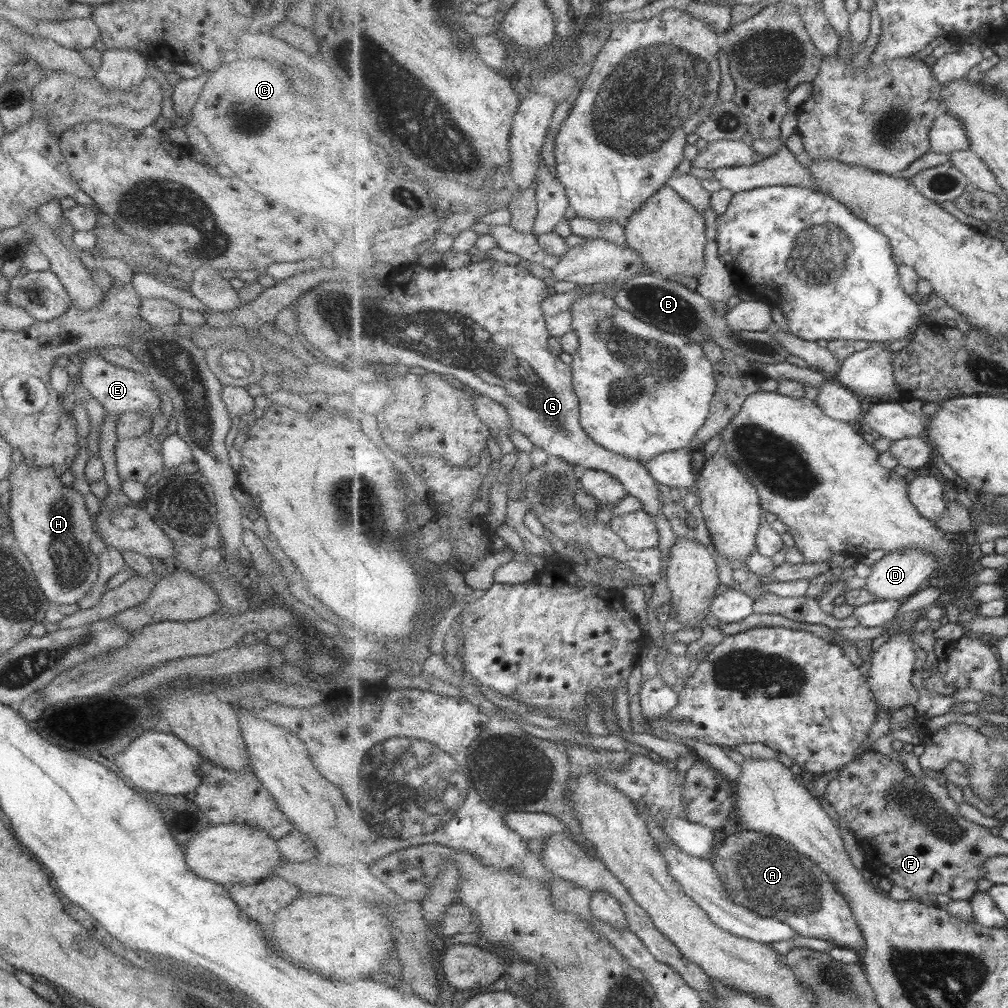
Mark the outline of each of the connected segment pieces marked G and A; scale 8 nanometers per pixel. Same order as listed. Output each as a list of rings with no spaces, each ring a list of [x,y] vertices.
[[[486,258],[478,263],[469,263],[460,269],[447,269],[445,265],[437,266],[421,266],[418,264],[412,264],[406,270],[403,270],[401,274],[393,274],[389,278],[388,282],[393,284],[393,304],[389,304],[389,308],[385,306],[383,310],[383,301],[381,298],[381,306],[377,306],[375,310],[375,322],[371,320],[373,318],[373,296],[367,298],[368,293],[365,290],[355,290],[353,286],[347,284],[346,281],[333,280],[333,281],[323,281],[318,285],[315,285],[310,291],[303,293],[303,296],[299,298],[296,302],[295,307],[295,335],[301,338],[304,344],[307,346],[315,355],[317,352],[317,357],[325,358],[326,361],[334,364],[343,364],[343,367],[347,367],[347,364],[359,364],[362,366],[375,366],[384,368],[387,370],[403,370],[408,367],[418,367],[425,368],[426,371],[431,373],[450,374],[453,378],[459,380],[463,385],[470,387],[474,393],[480,395],[486,395],[488,398],[499,402],[502,406],[507,408],[509,411],[509,417],[513,421],[513,427],[522,434],[525,434],[533,444],[542,450],[546,451],[549,456],[555,456],[557,458],[563,458],[566,462],[571,465],[576,465],[580,470],[601,470],[602,472],[608,473],[609,475],[615,476],[619,479],[623,486],[626,486],[626,491],[629,495],[639,498],[641,502],[646,506],[644,508],[651,516],[654,518],[657,515],[662,515],[661,513],[661,501],[659,501],[659,490],[657,489],[658,482],[651,477],[651,472],[647,471],[646,466],[631,458],[626,458],[621,454],[615,454],[611,452],[611,449],[607,450],[604,446],[599,443],[594,442],[590,438],[590,435],[582,428],[582,416],[581,416],[581,404],[579,403],[579,396],[574,390],[574,370],[572,365],[564,364],[558,356],[555,356],[550,351],[549,340],[551,338],[550,331],[547,330],[547,323],[545,314],[542,311],[542,304],[545,302],[546,298],[551,296],[547,292],[547,285],[543,282],[543,279],[536,278],[527,269],[523,269],[517,265],[509,265],[503,262],[498,262],[494,259]]]
[[[741,830],[728,835],[722,844],[716,847],[718,849],[709,859],[715,871],[720,873],[723,885],[726,886],[727,893],[735,903],[755,910],[758,914],[786,922],[803,937],[824,940],[831,943],[833,947],[851,948],[855,952],[861,948],[866,950],[867,944],[863,932],[859,929],[848,900],[839,894],[831,878],[819,868],[818,862],[801,853],[793,843],[764,832]]]

